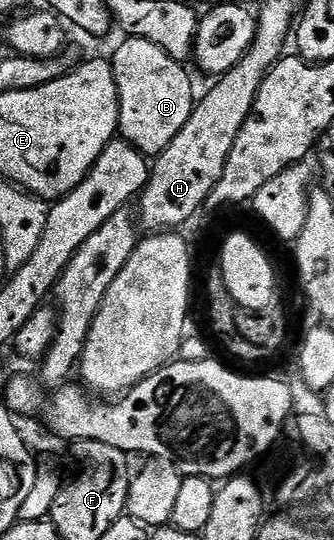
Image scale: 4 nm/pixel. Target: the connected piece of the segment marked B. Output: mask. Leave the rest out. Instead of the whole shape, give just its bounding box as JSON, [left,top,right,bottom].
[110,39,197,159]

